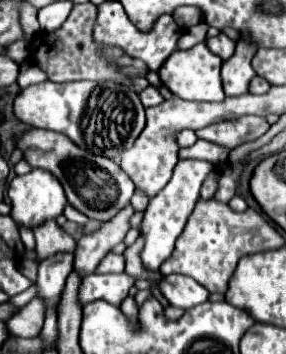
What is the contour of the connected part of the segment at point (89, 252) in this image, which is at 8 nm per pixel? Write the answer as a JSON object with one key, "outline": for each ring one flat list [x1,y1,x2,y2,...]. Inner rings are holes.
{"outline":[[126,205,126,209,122,209,110,221,102,223,100,229,84,235,78,241,78,247,76,247,74,269,80,271,82,275,94,273,94,269,102,261,102,257,108,251,112,251,124,239,124,235,128,233,132,215,134,215,134,207]]}

